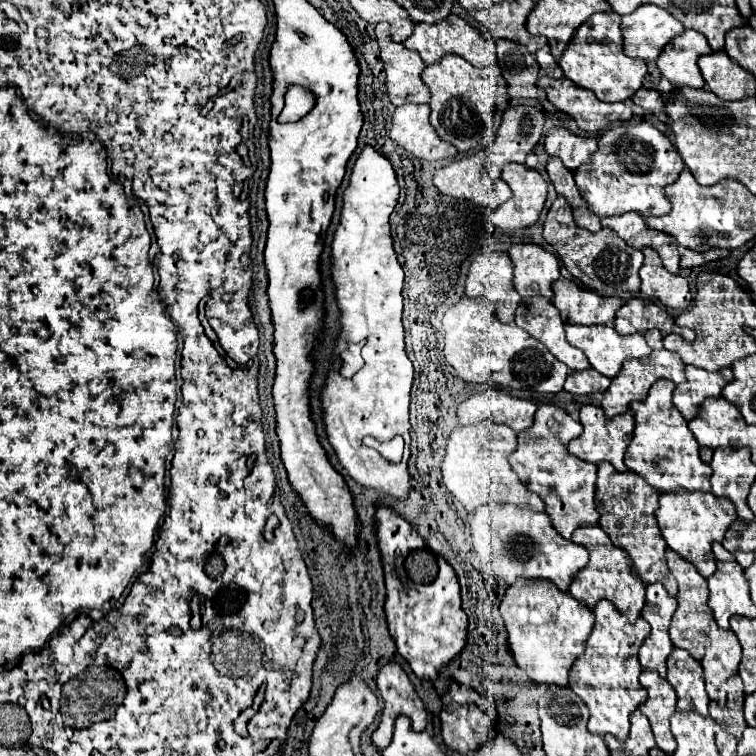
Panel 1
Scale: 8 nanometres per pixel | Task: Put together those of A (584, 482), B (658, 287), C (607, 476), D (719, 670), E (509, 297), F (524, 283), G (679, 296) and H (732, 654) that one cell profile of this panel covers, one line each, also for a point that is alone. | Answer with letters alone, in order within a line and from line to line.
A
B G
C
D H
E
F

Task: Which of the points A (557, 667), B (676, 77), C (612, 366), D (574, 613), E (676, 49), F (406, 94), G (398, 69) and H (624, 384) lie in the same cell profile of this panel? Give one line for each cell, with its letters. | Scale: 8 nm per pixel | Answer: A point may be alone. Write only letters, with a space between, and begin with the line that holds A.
A D
B E
C
F G
H

